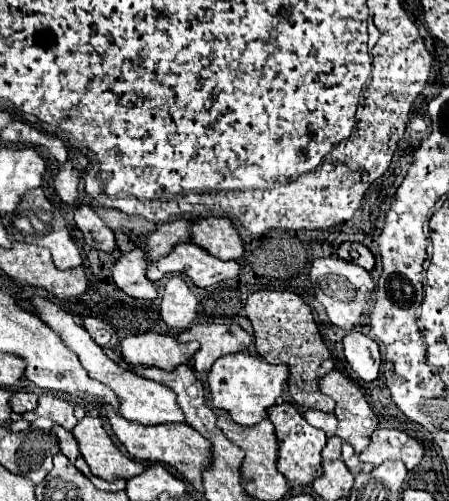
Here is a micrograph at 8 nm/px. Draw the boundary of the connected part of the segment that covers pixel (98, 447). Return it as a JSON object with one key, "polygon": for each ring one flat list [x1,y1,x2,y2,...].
{"polygon":[[88,413,82,421,78,421,78,425,72,429,72,435,78,441,80,453,90,471,104,481,132,479,146,469,142,461,126,457,112,443,98,413]]}

